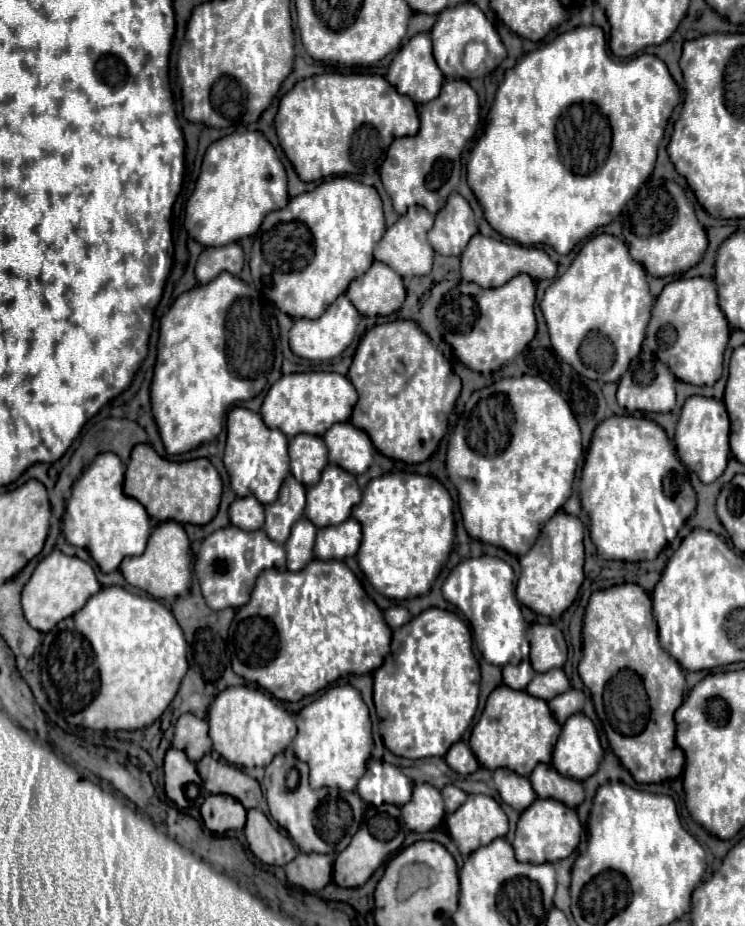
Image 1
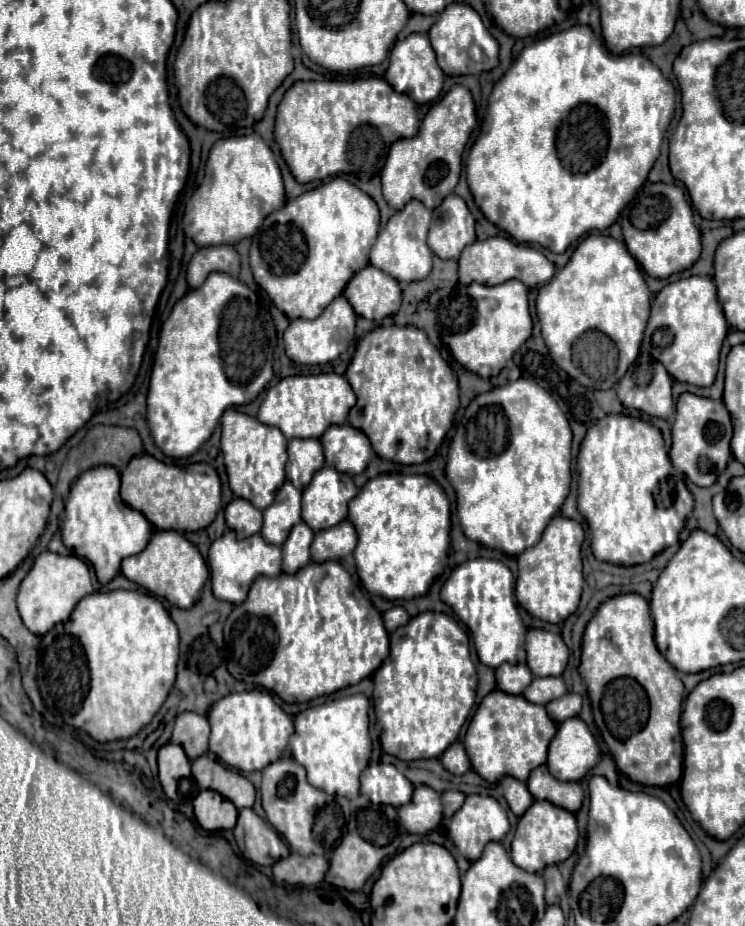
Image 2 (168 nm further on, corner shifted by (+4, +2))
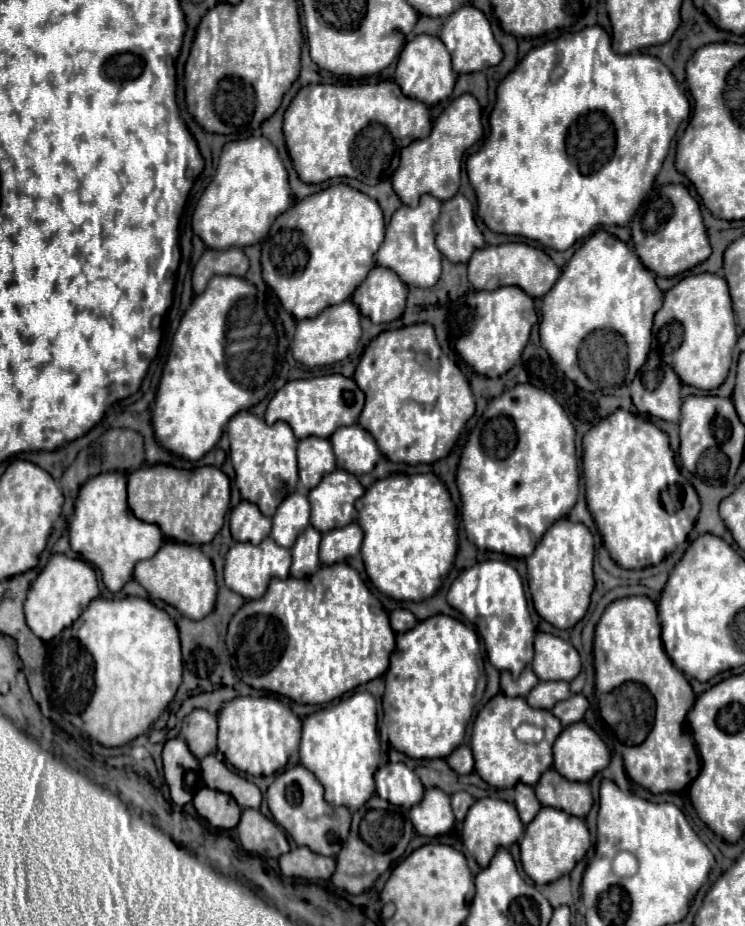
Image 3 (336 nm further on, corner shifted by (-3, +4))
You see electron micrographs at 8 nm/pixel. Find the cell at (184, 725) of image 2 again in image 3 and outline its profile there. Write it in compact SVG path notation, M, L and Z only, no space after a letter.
M192 710L182 722L182 736L188 742L190 752L200 760L206 754L216 752L218 722L206 710Z

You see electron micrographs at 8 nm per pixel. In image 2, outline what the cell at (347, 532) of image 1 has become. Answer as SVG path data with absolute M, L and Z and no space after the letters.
M343 520L337 526L315 534L315 540L311 546L311 558L313 562L339 560L349 556L355 544L357 544L357 534L353 530L353 524L349 520Z

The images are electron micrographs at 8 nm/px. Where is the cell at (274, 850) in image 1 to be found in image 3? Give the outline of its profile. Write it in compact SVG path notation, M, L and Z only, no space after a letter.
M246 808L242 812L238 824L238 838L246 852L266 858L280 858L290 850L282 828L254 808Z

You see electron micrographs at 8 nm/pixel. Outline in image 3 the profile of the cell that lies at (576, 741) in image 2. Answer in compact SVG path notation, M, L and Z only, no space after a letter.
M586 722L566 726L554 742L554 768L566 780L588 782L608 762L610 752L606 744Z

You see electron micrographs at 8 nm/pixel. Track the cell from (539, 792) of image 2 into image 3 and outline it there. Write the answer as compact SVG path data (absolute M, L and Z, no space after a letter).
M548 768L536 788L536 796L542 806L560 808L572 816L584 818L592 808L592 794L586 782L570 782L564 780L554 768Z

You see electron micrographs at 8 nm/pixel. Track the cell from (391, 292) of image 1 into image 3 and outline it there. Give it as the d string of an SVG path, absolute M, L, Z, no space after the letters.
M374 266L368 278L354 290L352 302L374 324L382 324L402 316L406 294L406 284L396 276L396 272L384 266Z

